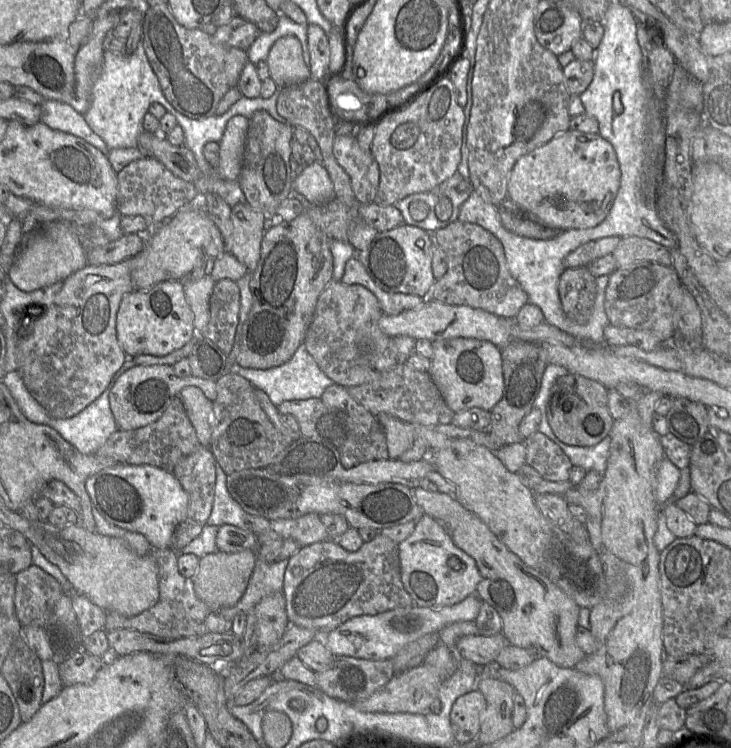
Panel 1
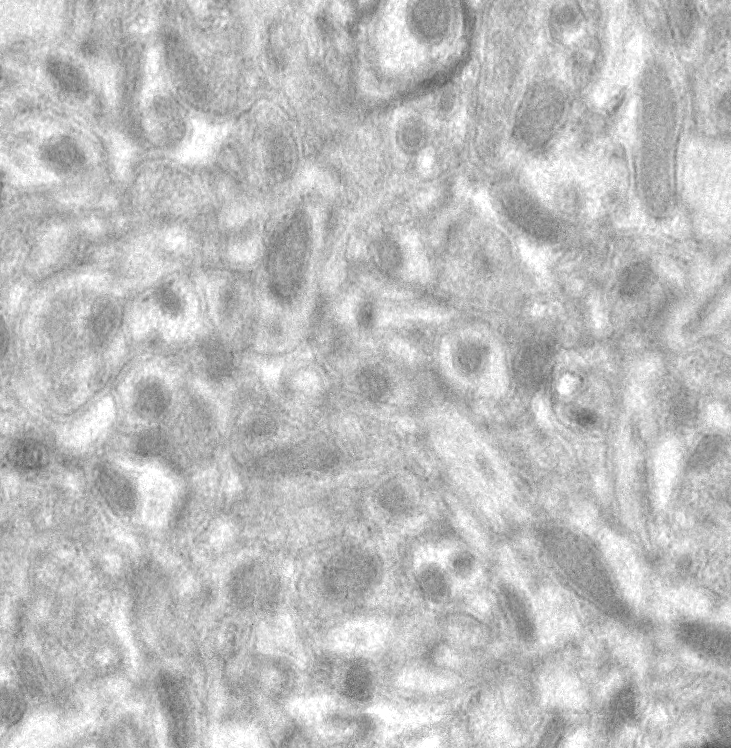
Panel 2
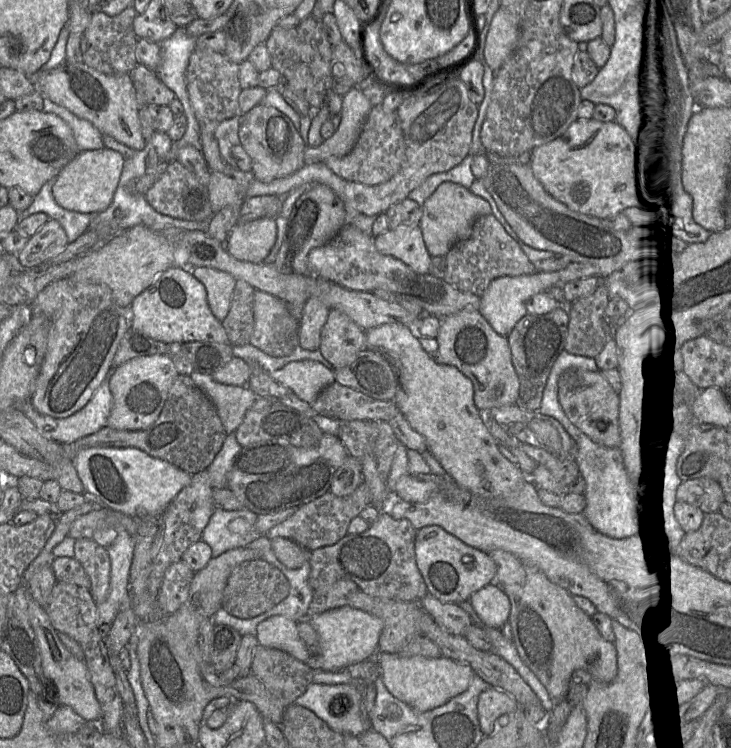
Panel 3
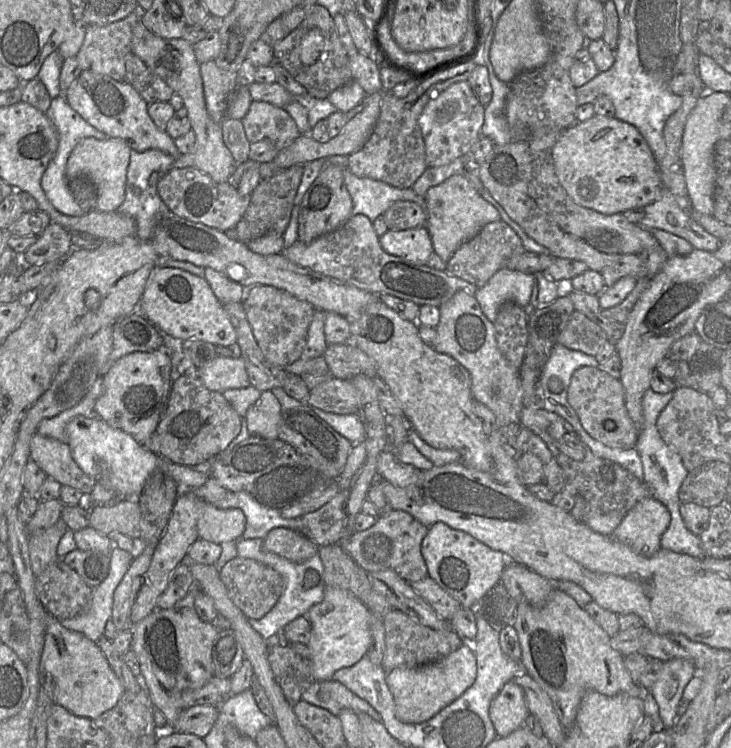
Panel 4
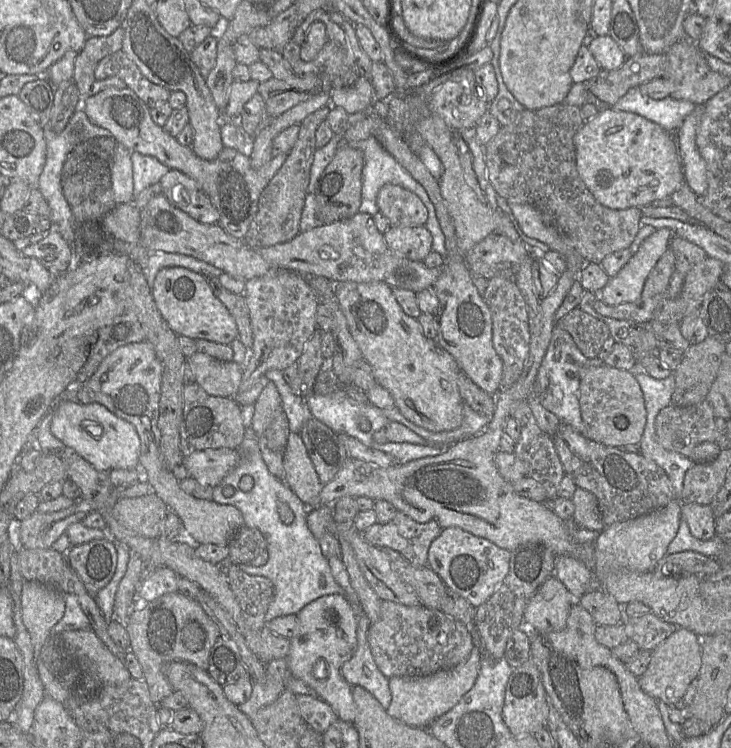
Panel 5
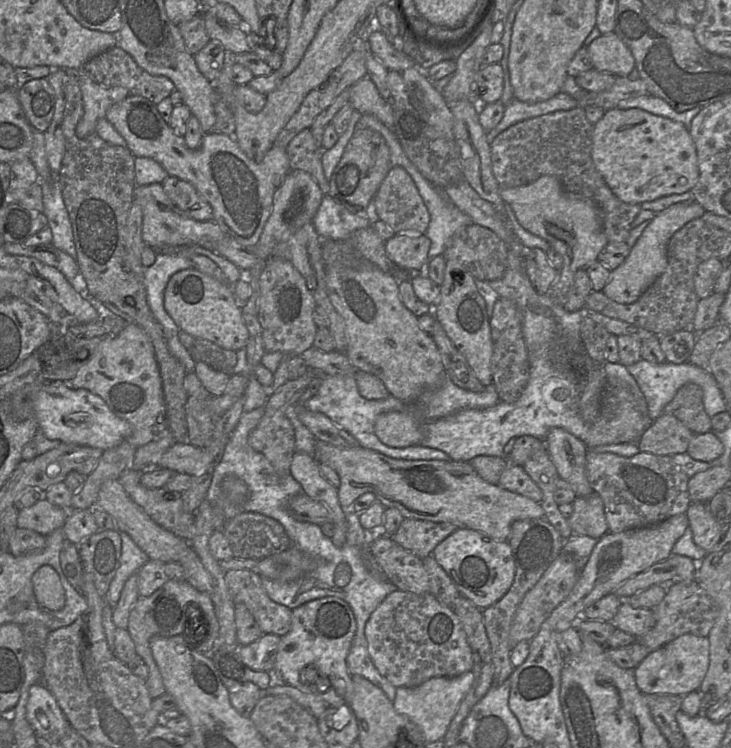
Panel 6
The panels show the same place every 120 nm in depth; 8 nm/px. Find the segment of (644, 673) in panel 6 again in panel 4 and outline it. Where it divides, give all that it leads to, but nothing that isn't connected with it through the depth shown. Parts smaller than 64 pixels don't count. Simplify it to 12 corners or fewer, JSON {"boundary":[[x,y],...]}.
{"boundary":[[665,661],[650,688],[665,729],[673,727],[683,691],[696,667]]}

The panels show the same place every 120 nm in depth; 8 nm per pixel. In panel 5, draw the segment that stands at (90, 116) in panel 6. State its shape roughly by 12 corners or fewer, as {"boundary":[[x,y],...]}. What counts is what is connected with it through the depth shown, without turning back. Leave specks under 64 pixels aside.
{"boundary":[[125,30],[88,36],[74,64],[82,99],[107,88],[124,89],[112,76],[97,80],[101,59],[122,49]]}

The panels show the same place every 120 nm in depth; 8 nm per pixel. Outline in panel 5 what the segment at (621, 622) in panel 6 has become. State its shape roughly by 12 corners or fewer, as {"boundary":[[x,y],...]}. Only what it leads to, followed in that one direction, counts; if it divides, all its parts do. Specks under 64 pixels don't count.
{"boundary":[[655,614],[624,618],[629,639],[653,651],[679,627]]}

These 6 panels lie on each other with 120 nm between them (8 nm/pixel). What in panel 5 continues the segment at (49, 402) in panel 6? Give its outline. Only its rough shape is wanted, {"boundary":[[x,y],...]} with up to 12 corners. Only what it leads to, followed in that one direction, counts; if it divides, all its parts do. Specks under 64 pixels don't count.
{"boundary":[[59,401],[50,428],[99,471],[140,468],[135,427]]}

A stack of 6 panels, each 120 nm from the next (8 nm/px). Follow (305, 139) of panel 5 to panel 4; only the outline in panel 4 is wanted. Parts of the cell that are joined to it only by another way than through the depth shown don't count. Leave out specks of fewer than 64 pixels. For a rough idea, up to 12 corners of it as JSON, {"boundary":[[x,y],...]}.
{"boundary":[[304,165],[261,180],[236,226],[247,244],[289,225]]}

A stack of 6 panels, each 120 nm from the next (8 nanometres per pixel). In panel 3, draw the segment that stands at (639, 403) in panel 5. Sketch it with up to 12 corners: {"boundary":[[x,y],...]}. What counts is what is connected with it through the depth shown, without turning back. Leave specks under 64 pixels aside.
{"boundary":[[600,371],[563,373],[558,401],[592,441],[619,447],[619,398]]}

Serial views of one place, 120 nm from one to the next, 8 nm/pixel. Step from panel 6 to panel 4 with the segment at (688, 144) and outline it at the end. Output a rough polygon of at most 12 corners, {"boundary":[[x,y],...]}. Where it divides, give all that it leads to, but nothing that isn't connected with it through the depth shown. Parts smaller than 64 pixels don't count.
{"boundary":[[593,115],[552,148],[578,205],[612,215],[659,197],[638,129]]}

